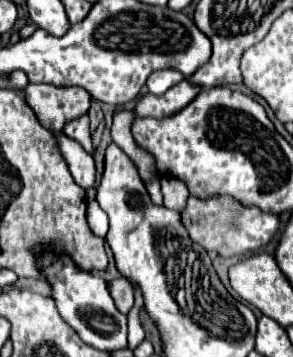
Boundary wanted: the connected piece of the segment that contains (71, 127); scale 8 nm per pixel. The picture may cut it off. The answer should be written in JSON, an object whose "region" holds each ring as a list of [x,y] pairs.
{"region":[[[85,115],[85,117],[79,117],[77,121],[69,121],[67,125],[65,125],[65,129],[63,129],[63,133],[67,135],[67,137],[73,137],[87,153],[95,153],[95,149],[93,149],[93,145],[91,145],[91,133],[89,133],[89,117]]]}

